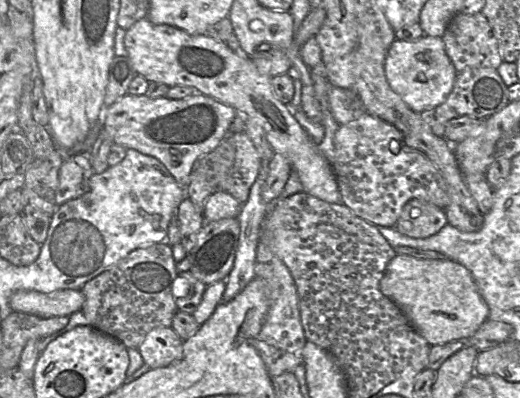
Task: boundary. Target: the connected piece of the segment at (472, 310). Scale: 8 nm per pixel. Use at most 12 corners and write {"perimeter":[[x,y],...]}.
{"perimeter":[[395,255],[380,290],[430,346],[489,318],[452,259]]}

